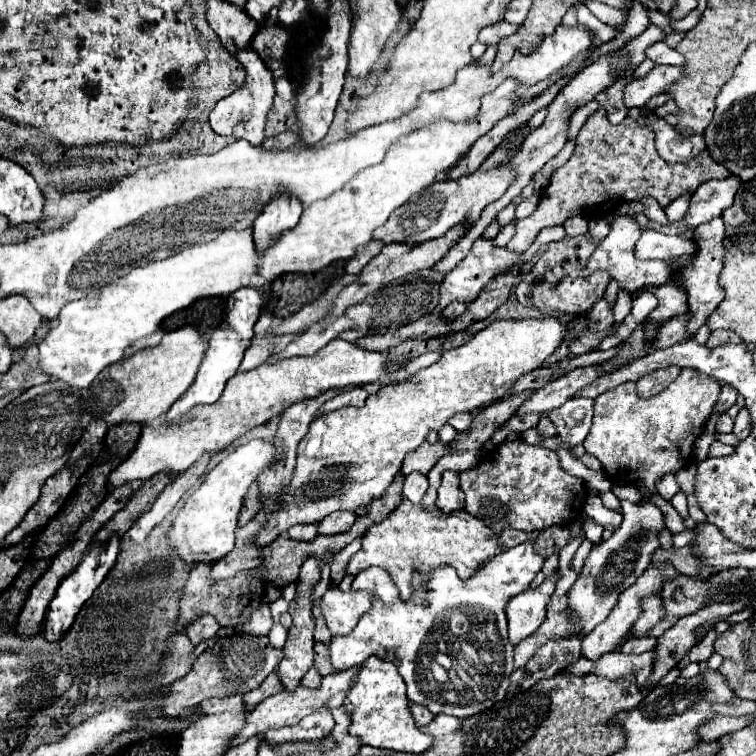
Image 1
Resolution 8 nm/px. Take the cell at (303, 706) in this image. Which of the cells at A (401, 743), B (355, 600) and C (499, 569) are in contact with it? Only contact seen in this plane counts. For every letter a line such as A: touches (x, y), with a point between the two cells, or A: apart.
A: touches (352, 686)
B: apart
C: touches (347, 668)

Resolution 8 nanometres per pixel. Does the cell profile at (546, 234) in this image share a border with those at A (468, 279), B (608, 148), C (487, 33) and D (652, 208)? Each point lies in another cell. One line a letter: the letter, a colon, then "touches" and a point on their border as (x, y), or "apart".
A: touches (520, 260)
B: touches (539, 232)
C: apart
D: apart

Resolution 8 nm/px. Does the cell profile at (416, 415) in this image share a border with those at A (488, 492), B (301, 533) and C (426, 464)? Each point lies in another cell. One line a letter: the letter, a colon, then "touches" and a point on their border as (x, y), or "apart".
A: apart
B: touches (301, 523)
C: touches (409, 453)

